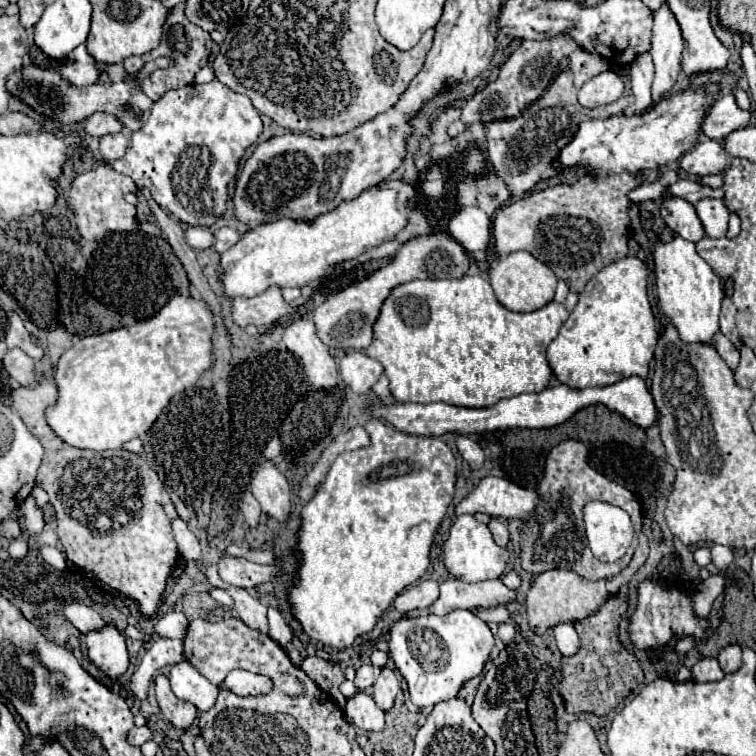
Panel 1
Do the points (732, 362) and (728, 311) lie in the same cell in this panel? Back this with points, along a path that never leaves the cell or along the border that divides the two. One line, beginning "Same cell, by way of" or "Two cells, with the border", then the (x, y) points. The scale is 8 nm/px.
Two cells, with the border (720, 331), (736, 347), (739, 348)

